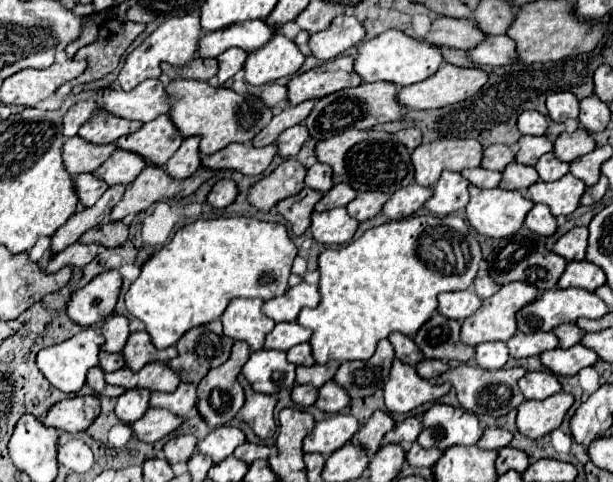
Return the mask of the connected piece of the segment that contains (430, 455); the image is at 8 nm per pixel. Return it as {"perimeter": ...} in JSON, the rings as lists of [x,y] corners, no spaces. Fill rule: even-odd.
{"perimeter":[[[418,442],[412,444],[412,448],[406,454],[406,462],[410,466],[434,466],[436,460],[442,456],[442,450],[434,450],[434,448],[422,448]]]}

